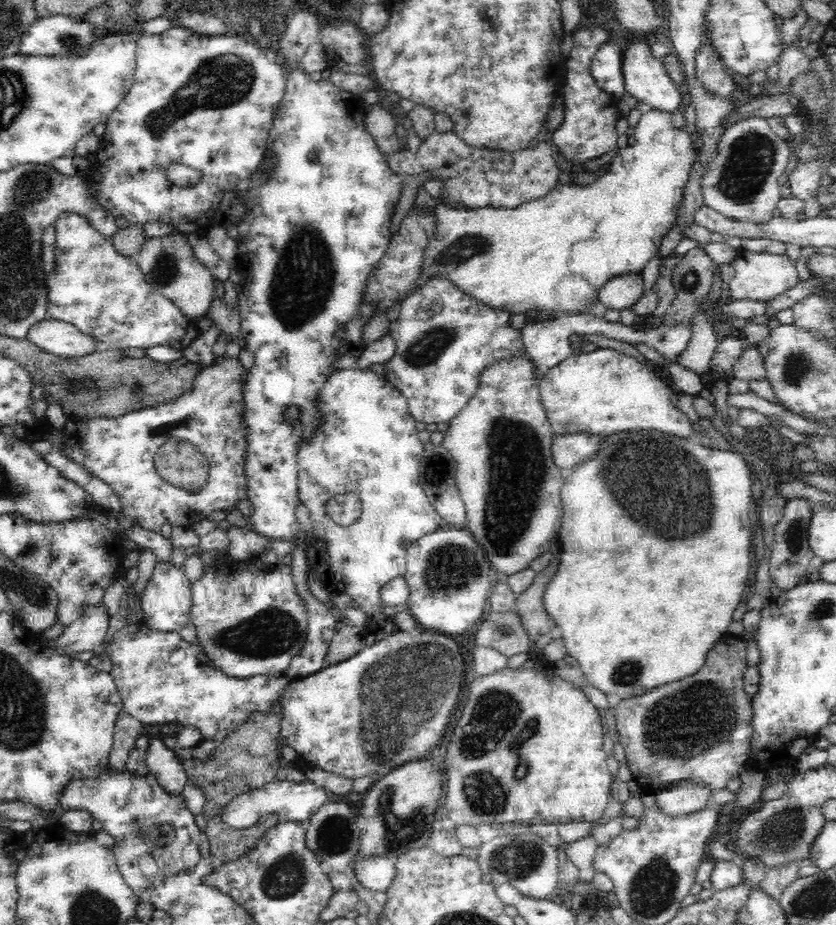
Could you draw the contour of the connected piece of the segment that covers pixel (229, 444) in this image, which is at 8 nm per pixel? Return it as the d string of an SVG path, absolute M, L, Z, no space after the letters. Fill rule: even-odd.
M214 357L213 364L204 366L196 375L192 390L178 398L117 418L66 420L62 444L57 450L109 484L118 495L122 514L134 525L156 532L161 530L164 522L169 522L173 528L191 528L199 520L208 519L214 510L225 511L247 498L248 476L244 472L245 371L248 370L238 357ZM172 438L187 440L205 454L209 462L209 478L200 489L187 491L174 487L157 473L156 451L169 444Z

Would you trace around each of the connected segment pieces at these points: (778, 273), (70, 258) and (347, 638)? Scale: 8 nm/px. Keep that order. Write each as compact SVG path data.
M740 250L731 262L734 267L734 277L730 280L730 293L734 300L769 301L782 294L785 290L796 287L800 278L795 262L786 253L768 254L767 252L752 252Z
M76 212L62 214L55 220L54 270L46 277L48 289L48 318L73 324L86 336L95 338L102 346L98 351L122 348L150 348L168 345L183 351L200 336L195 322L189 320L160 292L145 280L135 257L120 254L112 238L102 236L87 218Z
M348 622L339 624L337 632L329 643L326 666L345 662L346 659L359 654L363 646L362 629Z

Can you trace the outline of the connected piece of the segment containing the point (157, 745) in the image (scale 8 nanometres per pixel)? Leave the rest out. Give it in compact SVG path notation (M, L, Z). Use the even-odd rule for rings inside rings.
M148 737L149 748L146 750L146 765L149 772L159 779L159 783L169 794L182 791L189 778L174 750L170 750L162 742L162 737Z

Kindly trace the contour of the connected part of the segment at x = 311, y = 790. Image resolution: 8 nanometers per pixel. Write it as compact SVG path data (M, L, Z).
M276 779L268 782L266 786L238 794L232 798L224 807L221 819L230 827L248 828L254 826L262 816L266 814L277 813L279 821L300 821L303 824L308 820L321 806L328 802L328 796L324 788L314 784L311 780L305 779L299 783Z

